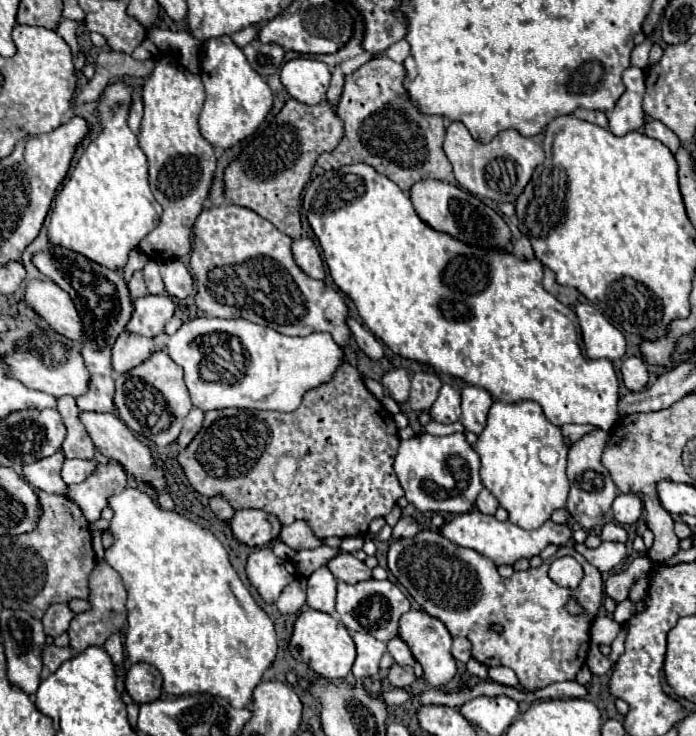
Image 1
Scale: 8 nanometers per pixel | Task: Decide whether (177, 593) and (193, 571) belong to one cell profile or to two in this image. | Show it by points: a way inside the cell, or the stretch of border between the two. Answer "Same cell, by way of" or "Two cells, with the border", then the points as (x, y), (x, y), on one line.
Same cell, by way of (186, 579)

